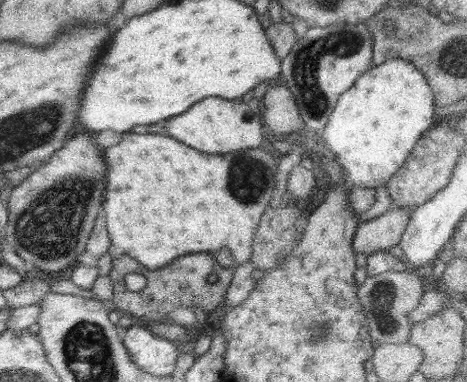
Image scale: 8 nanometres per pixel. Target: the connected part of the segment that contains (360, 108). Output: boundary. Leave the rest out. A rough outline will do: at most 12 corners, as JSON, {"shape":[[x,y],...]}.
{"shape":[[408,60],[371,66],[317,143],[376,188],[441,121]]}

